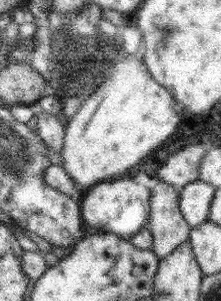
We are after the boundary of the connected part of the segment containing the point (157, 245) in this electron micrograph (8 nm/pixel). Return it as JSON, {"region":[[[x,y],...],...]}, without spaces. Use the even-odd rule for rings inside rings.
{"region":[[[160,180],[150,191],[150,213],[146,226],[152,237],[151,250],[158,260],[181,246],[191,229],[178,208],[178,192],[178,189]]]}

